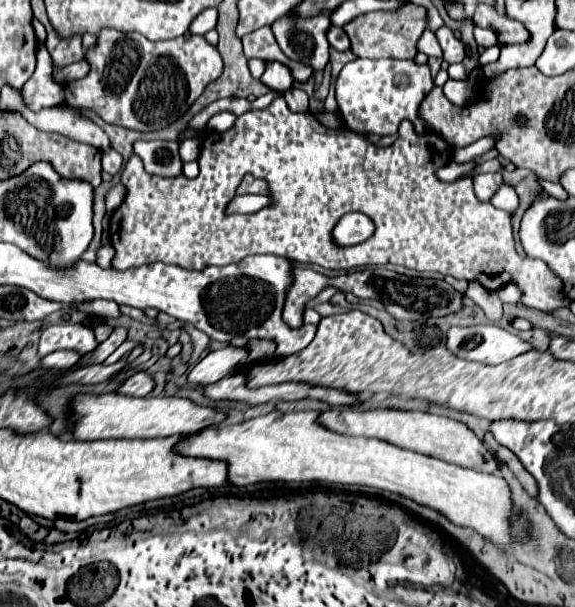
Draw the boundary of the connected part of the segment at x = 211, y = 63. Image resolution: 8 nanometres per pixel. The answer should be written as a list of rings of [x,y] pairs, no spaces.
[[[102,29],[96,39],[98,43],[86,51],[90,75],[74,81],[72,91],[64,91],[66,103],[76,109],[90,109],[106,123],[134,131],[158,131],[180,119],[202,95],[204,87],[210,81],[216,81],[224,69],[218,49],[210,47],[202,35],[194,35],[190,31],[184,33],[184,37],[176,37],[172,41],[148,41],[140,33]]]

